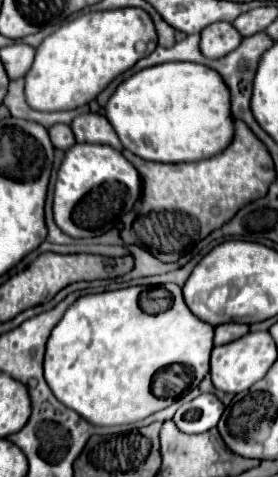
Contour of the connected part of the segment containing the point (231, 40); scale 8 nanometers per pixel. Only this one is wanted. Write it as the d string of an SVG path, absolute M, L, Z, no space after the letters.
M216 22L202 30L200 52L206 58L216 60L230 54L234 48L238 48L240 42L242 42L242 36L236 32L236 28L230 22Z

